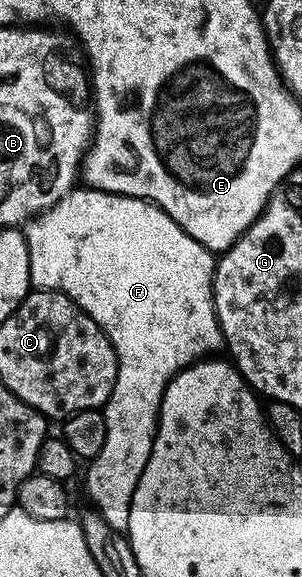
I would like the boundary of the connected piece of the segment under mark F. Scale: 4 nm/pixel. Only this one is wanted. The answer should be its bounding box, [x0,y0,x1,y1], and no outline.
[24,187,224,531]

